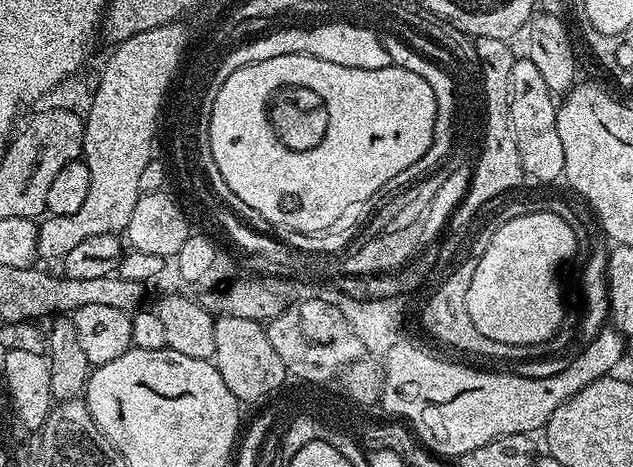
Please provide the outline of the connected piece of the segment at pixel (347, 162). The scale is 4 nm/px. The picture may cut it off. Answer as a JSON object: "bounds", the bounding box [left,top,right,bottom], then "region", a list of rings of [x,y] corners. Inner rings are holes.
{"bounds":[209,53,438,235],"region":[[[295,53],[294,55],[274,55],[274,59],[262,59],[253,65],[244,65],[234,71],[226,83],[223,83],[214,99],[213,111],[209,117],[209,145],[213,153],[214,163],[226,179],[226,187],[242,199],[245,208],[255,207],[257,218],[272,215],[276,225],[286,223],[296,225],[296,232],[318,235],[333,228],[332,225],[347,209],[355,205],[363,206],[371,197],[380,192],[381,187],[390,179],[403,177],[433,148],[432,140],[438,137],[438,129],[432,124],[432,93],[429,83],[422,75],[414,75],[414,71],[399,69],[391,63],[375,69],[355,69],[354,67],[338,67],[338,63],[326,63],[326,59],[314,59],[310,55]]]}

